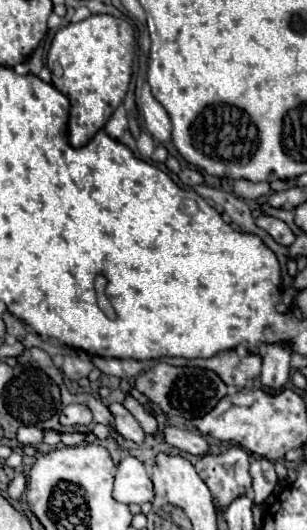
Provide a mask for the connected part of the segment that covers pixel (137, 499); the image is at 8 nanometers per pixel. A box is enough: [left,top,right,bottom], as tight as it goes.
[112,455,152,503]

